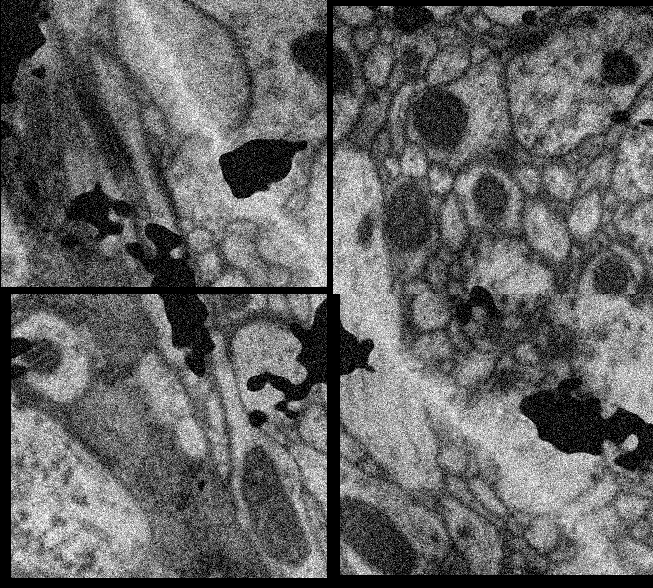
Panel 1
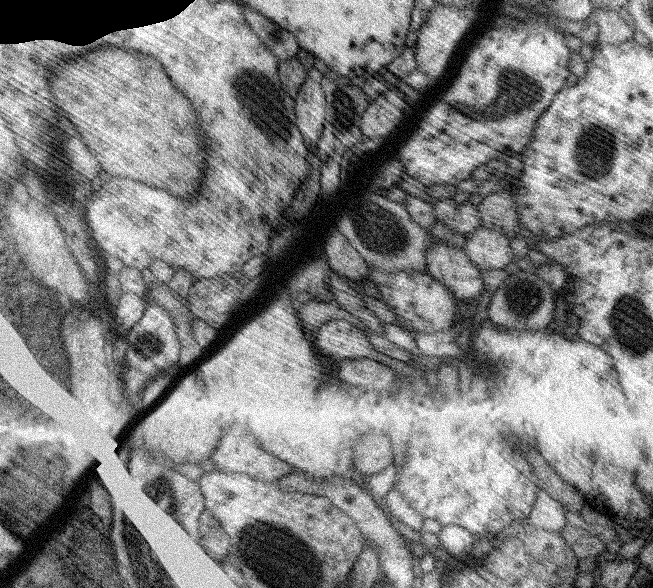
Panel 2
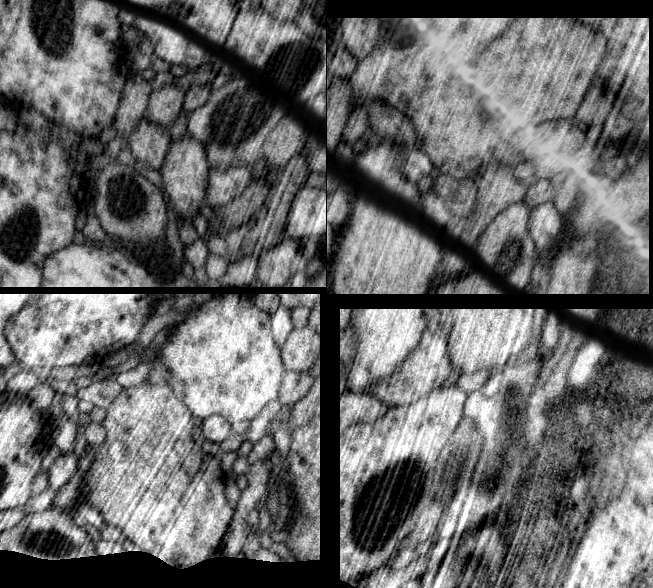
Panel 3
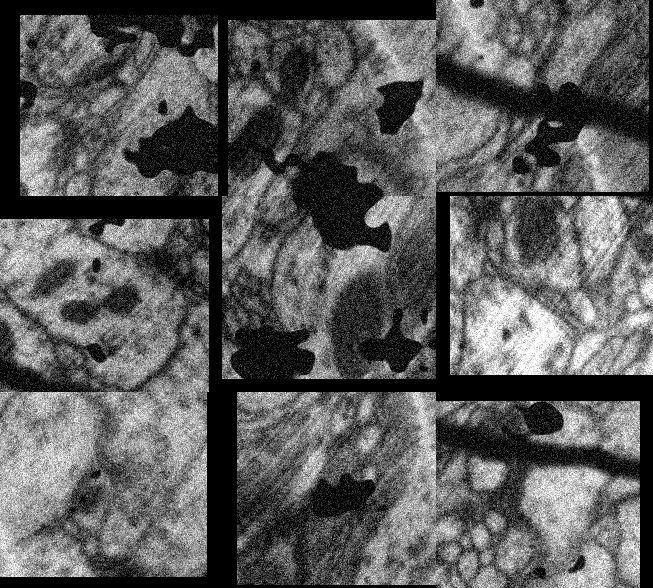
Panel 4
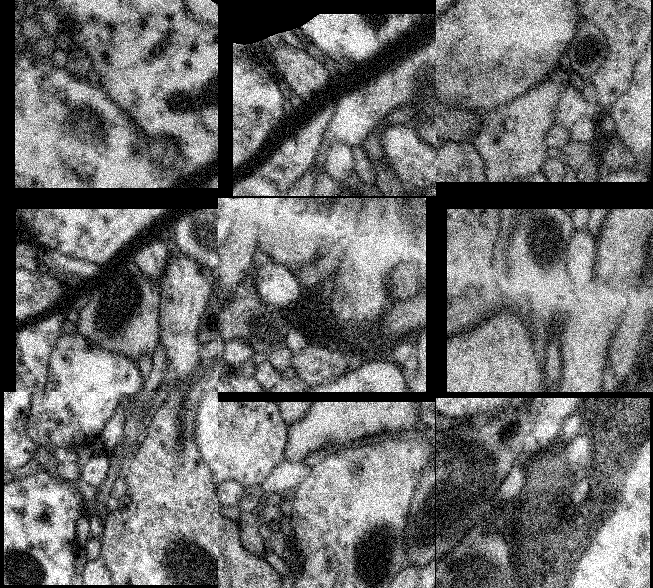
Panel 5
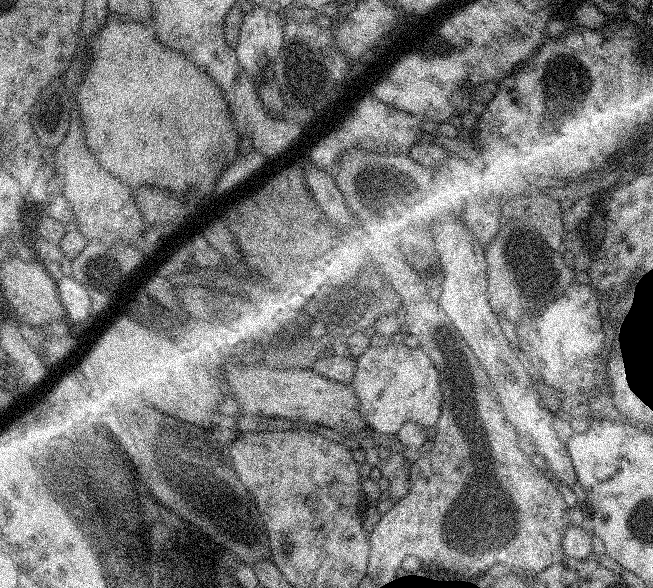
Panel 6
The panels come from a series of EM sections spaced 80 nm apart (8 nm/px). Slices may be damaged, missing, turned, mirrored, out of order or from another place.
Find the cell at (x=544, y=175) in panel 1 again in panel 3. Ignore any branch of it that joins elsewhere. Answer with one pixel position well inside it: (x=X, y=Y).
(x=164, y=104)

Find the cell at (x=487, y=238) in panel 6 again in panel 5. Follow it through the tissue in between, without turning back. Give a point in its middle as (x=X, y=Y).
(x=149, y=255)

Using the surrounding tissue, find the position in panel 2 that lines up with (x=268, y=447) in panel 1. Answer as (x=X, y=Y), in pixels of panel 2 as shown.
(x=171, y=480)

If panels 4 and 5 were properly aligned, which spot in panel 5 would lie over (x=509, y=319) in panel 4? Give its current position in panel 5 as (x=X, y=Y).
(x=87, y=366)

